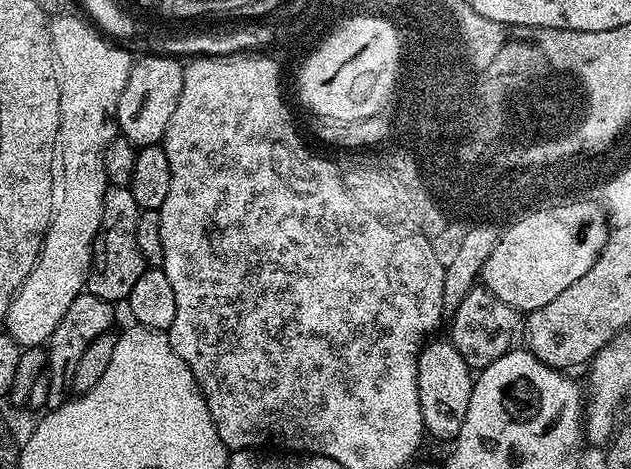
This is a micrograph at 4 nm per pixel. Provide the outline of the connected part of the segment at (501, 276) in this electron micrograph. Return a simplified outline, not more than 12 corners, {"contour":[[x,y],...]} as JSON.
{"contour":[[601,202],[515,218],[481,286],[529,313],[592,269]]}

